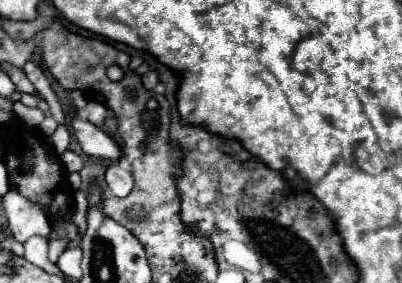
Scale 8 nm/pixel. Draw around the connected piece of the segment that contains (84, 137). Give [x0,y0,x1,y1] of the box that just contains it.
[72,114,122,160]

